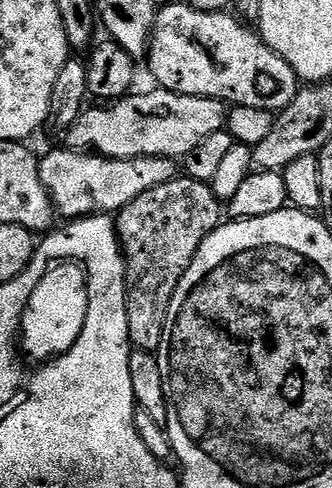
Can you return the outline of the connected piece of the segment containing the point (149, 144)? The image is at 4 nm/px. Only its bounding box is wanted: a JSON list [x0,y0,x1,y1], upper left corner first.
[67,91,229,160]

